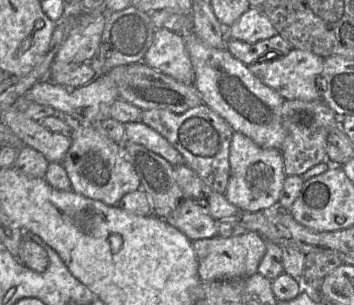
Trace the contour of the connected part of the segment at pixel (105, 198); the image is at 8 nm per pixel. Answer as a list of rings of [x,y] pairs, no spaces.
[[[71,123],[69,135],[71,145],[61,164],[66,170],[74,192],[115,206],[124,195],[140,188],[140,179],[125,157],[121,144],[108,138],[97,124]]]

